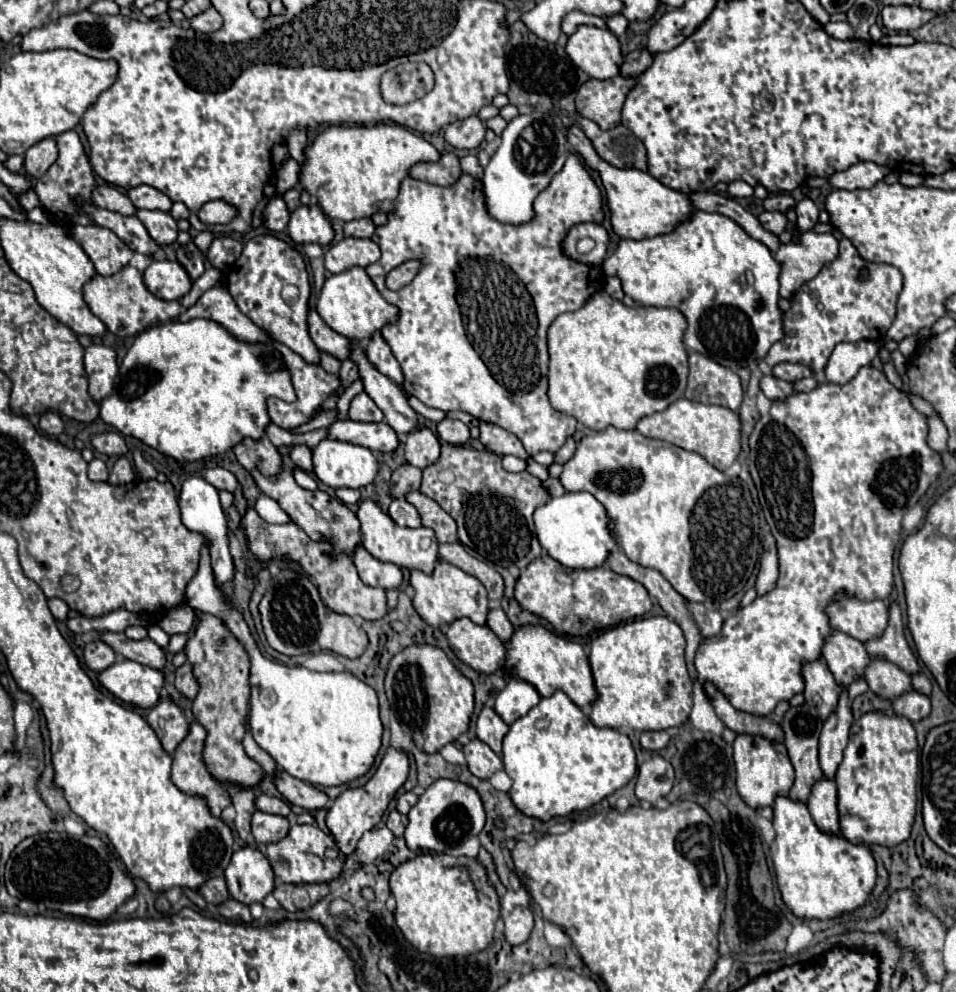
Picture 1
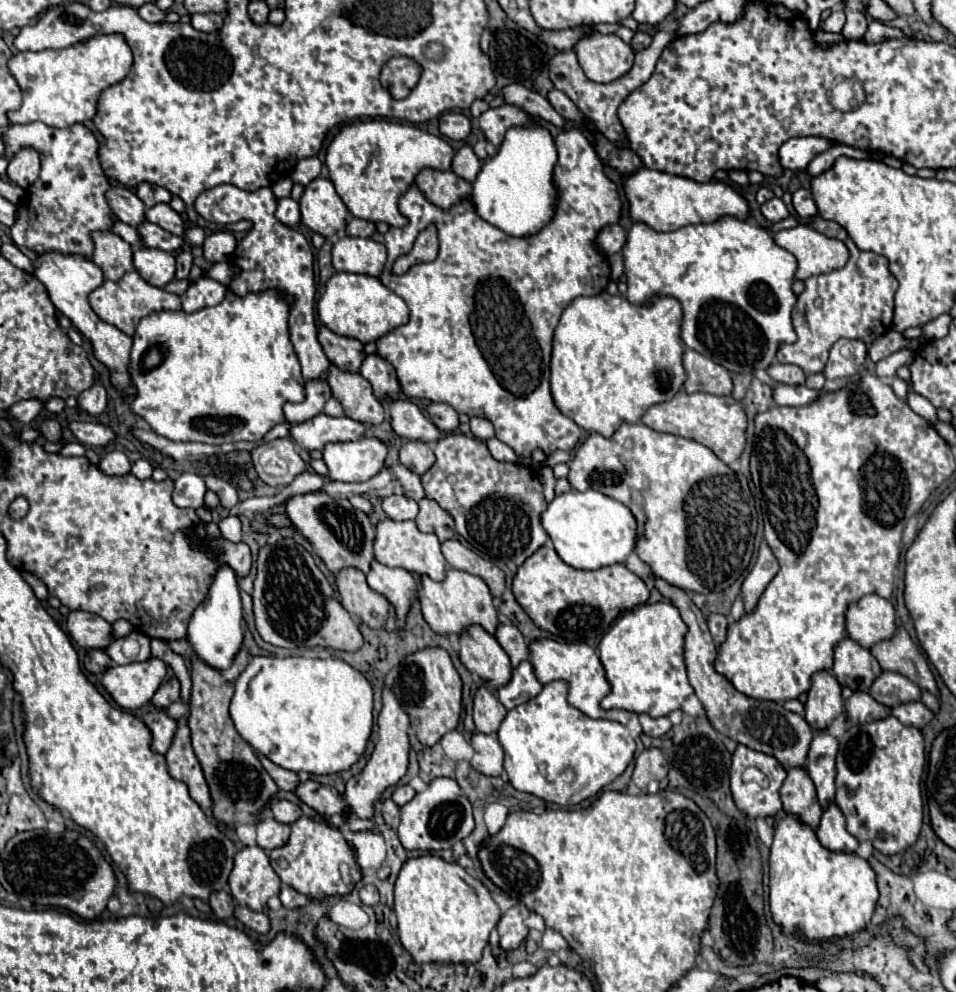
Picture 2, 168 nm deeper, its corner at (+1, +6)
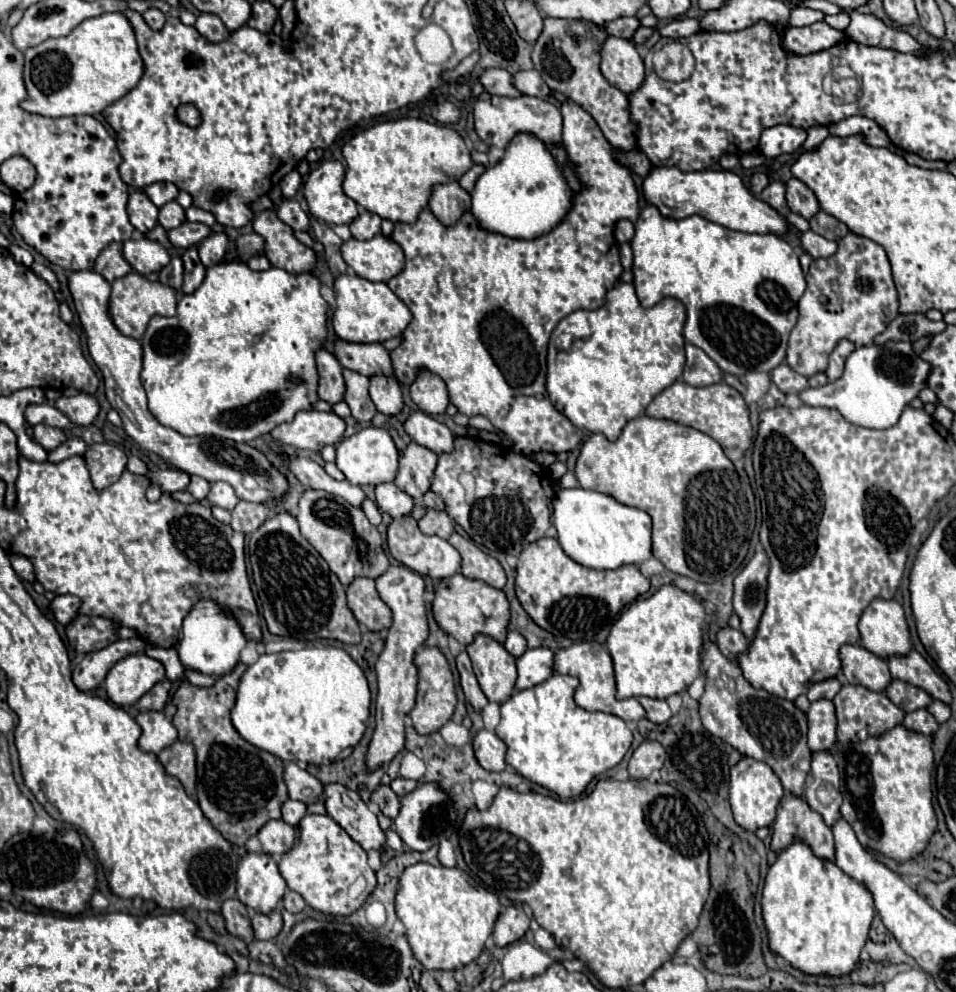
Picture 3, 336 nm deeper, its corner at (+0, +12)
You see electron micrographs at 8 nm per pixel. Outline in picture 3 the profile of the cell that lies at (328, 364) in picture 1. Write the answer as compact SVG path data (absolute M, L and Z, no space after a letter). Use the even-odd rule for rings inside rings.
M342 370L342 374L346 382L344 402L350 406L352 416L358 422L370 422L376 414L376 406L368 396L368 378L352 370Z

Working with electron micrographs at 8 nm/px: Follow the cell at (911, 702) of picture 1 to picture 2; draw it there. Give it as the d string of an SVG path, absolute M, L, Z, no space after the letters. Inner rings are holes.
M911 702L911 704L901 704L891 710L891 714L899 720L905 722L905 726L917 726L923 728L933 720L933 712L923 706L923 702Z

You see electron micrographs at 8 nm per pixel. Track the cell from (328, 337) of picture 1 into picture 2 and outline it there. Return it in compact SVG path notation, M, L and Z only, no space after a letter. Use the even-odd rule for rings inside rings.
M321 326L319 342L327 358L331 360L331 364L335 364L339 370L345 370L345 372L359 372L361 362L365 360L365 350L359 340L333 334L329 328Z

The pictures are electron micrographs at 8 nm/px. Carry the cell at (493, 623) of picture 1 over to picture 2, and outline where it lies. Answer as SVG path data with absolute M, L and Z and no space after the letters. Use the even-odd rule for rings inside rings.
M499 624L495 638L501 644L501 648L509 654L513 668L529 658L529 646L525 644L525 638L513 624Z

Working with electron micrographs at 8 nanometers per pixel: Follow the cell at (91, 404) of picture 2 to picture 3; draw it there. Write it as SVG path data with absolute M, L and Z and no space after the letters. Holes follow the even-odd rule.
M78 392L76 396L70 396L70 398L62 396L54 402L54 406L66 412L66 416L70 416L70 420L74 420L78 426L90 426L100 412L98 398L86 392Z

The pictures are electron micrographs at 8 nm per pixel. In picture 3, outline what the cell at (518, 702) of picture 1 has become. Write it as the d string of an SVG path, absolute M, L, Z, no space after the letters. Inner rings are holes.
M534 648L534 650L526 650L518 660L518 680L514 690L526 690L532 688L540 682L544 682L546 678L552 676L552 660L554 660L554 652L548 648Z

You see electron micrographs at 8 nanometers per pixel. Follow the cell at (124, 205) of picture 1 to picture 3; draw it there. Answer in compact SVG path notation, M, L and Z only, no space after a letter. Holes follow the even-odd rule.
M136 190L128 196L126 210L132 226L142 234L146 234L158 224L158 208L150 202L150 198L142 190Z

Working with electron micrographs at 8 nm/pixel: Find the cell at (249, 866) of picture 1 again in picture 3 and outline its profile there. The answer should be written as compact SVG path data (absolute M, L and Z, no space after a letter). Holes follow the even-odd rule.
M248 852L240 860L236 870L236 888L238 900L262 914L272 912L288 890L282 874L278 872L276 860L264 852Z

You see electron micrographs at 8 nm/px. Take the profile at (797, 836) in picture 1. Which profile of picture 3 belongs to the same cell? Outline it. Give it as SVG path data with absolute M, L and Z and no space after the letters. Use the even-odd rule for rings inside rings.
M794 838L790 846L776 854L776 862L768 868L762 890L762 916L774 954L808 974L840 976L848 974L860 958L860 950L868 938L870 922L874 918L874 898L862 882L844 874L832 860L818 858L802 838Z

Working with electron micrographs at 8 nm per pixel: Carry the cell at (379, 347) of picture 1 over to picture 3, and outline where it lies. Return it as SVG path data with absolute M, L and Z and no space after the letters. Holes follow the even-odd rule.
M376 374L370 378L370 398L382 414L398 414L402 410L402 390L392 376Z

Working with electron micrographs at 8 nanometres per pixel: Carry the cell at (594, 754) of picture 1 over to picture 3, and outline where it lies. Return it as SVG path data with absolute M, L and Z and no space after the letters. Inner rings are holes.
M552 674L542 684L528 688L526 692L514 692L500 708L500 724L496 726L496 734L508 746L506 762L526 780L548 788L550 792L558 794L562 800L580 796L588 784L604 774L606 770L614 768L624 754L630 750L632 732L628 730L626 722L614 714L604 712L588 712L574 702L574 690L578 680L574 676Z

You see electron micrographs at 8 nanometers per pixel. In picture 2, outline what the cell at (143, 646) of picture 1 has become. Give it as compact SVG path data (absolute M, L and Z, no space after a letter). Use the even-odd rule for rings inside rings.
M71 610L67 616L67 630L81 648L105 648L113 642L111 624L91 612Z

